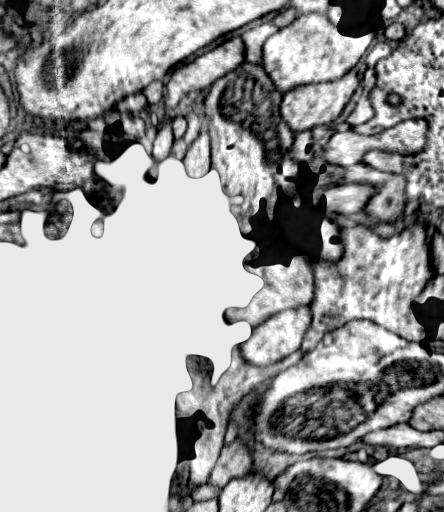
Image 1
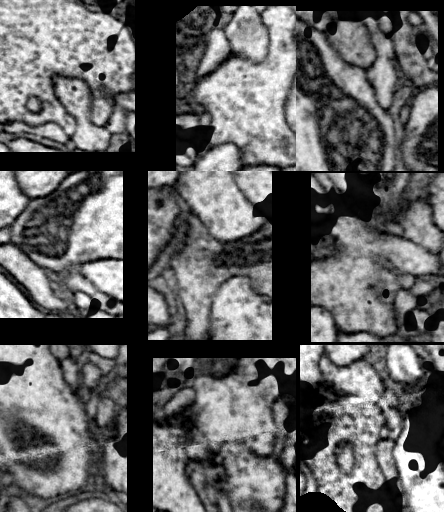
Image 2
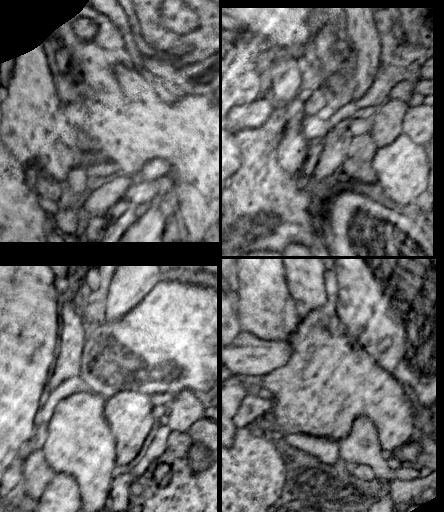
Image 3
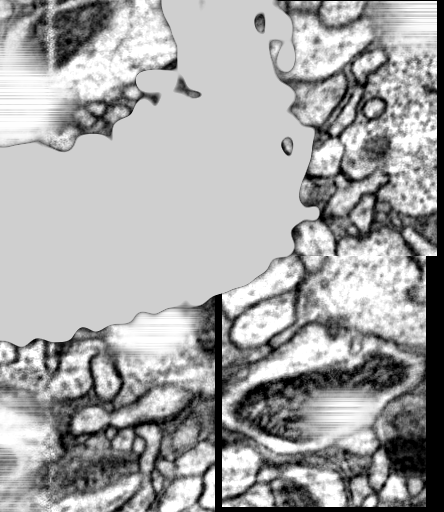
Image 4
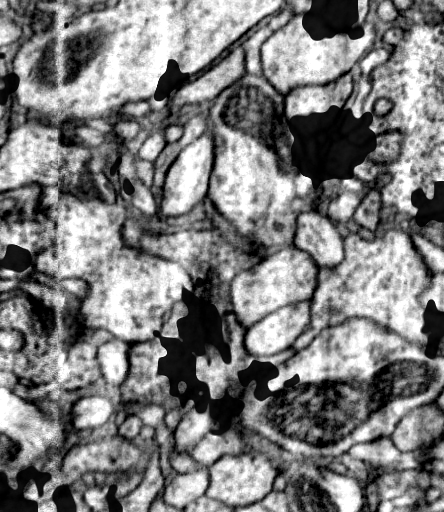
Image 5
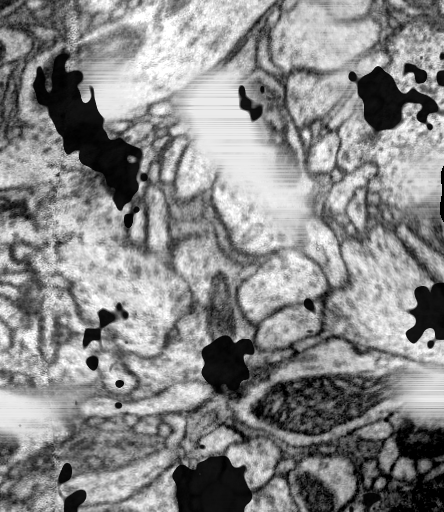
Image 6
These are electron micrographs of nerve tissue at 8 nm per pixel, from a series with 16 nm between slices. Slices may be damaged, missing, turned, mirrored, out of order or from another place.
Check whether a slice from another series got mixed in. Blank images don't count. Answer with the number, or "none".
none

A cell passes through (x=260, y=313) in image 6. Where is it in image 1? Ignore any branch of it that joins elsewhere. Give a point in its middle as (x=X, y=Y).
(x=277, y=281)

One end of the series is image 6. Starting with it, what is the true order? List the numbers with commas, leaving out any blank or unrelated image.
6, 4, 3, 5, 2, 1

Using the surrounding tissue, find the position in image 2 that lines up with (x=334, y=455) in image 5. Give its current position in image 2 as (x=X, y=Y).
(x=392, y=122)

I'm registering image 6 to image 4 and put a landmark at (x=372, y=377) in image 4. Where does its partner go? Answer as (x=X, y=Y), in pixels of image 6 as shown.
(x=395, y=385)

